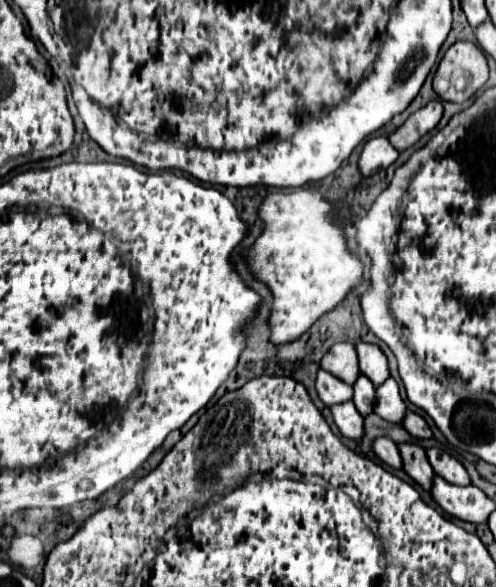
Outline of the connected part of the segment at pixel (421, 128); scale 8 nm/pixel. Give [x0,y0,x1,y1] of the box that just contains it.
[390,101,444,151]

